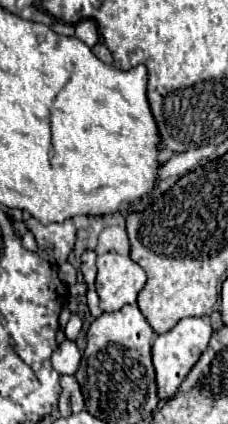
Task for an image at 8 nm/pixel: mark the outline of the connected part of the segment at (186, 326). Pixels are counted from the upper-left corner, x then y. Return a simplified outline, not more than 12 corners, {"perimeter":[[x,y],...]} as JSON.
{"perimeter":[[208,317],[182,319],[152,345],[158,399],[168,401],[206,351]]}

